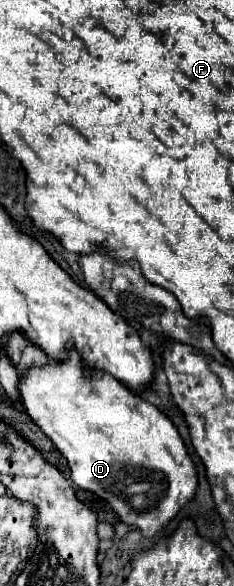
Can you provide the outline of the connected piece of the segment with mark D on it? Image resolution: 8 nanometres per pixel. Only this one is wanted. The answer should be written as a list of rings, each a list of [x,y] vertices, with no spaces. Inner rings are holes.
[[[76,352],[66,362],[52,362],[42,368],[30,368],[20,380],[20,396],[30,418],[54,442],[68,460],[70,476],[76,486],[104,498],[122,518],[136,526],[144,538],[156,536],[198,490],[198,472],[176,426],[150,402],[130,392],[122,382],[84,368]]]

